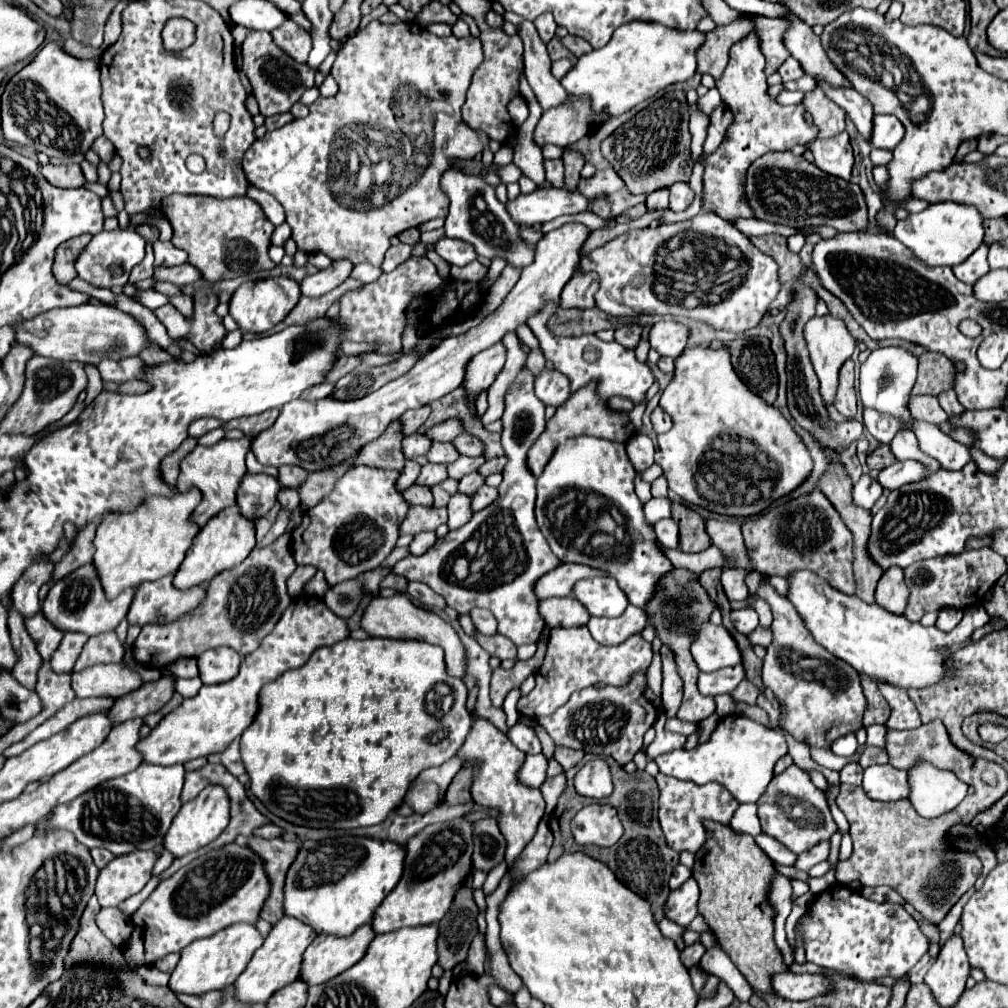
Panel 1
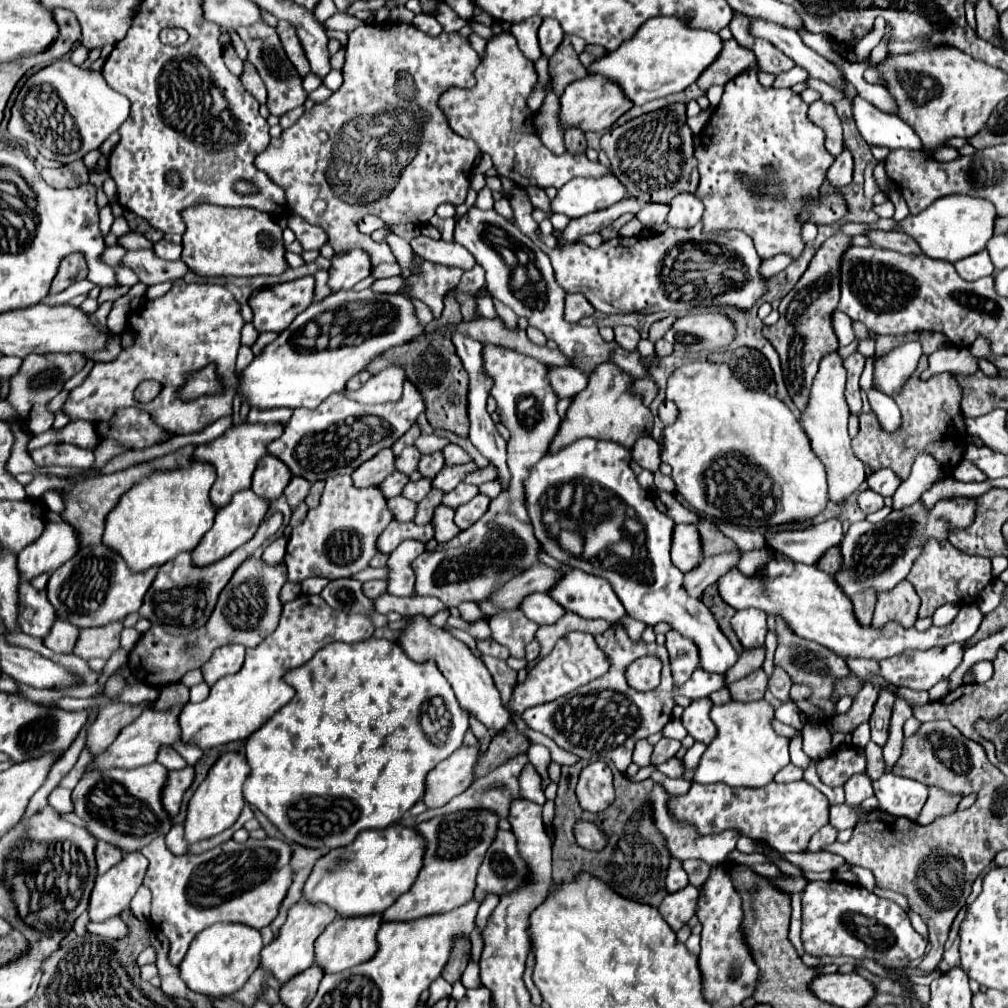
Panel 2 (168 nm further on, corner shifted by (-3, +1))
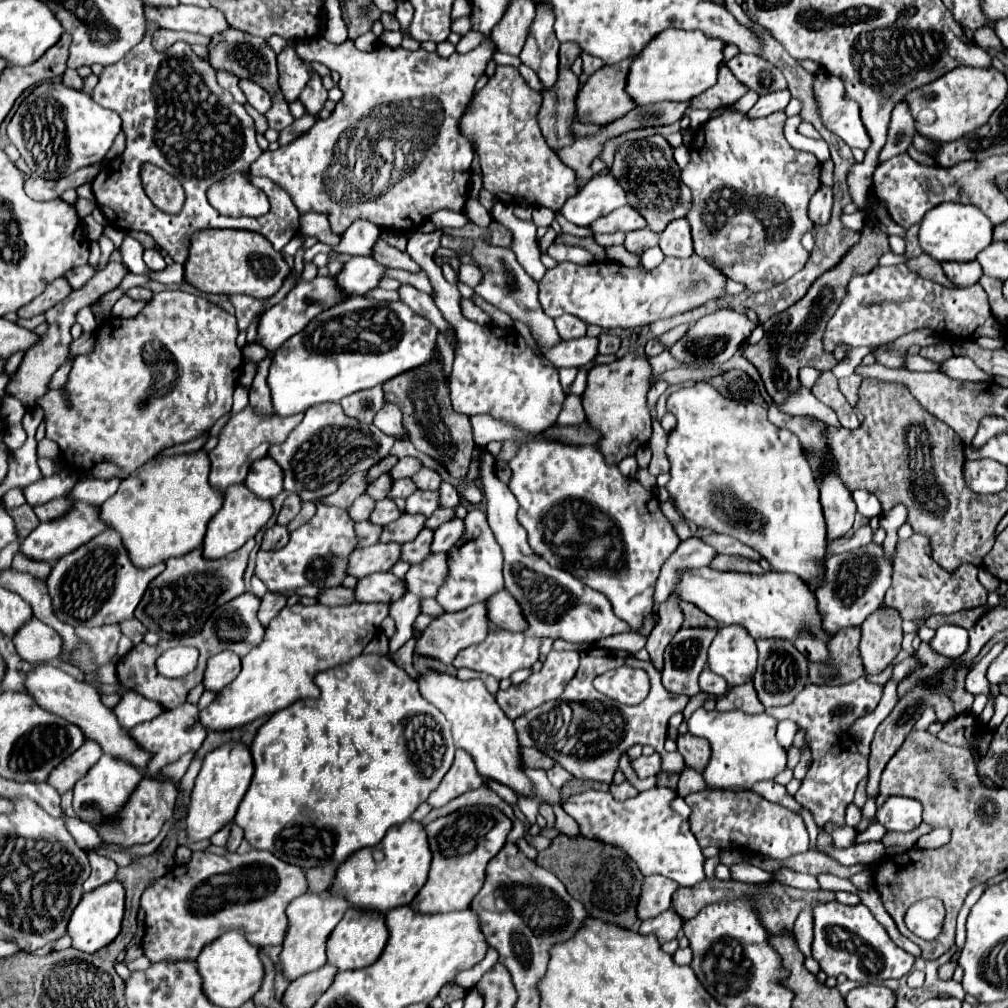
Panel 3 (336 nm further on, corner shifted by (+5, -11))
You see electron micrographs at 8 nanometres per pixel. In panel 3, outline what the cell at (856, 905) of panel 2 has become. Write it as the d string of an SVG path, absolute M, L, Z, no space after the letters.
M837 900L825 902L813 908L813 944L811 956L819 962L827 976L845 974L849 980L861 984L881 982L889 978L901 978L911 972L915 958L899 948L887 934L887 930L875 920L865 904L845 906Z

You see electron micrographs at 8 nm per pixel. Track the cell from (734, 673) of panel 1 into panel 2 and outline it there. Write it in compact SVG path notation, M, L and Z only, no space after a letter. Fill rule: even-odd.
M613 624L607 632L595 636L595 642L607 654L607 660L611 660L611 670L607 670L603 678L589 682L587 686L581 686L579 690L573 690L573 694L565 694L563 698L557 698L555 702L545 702L543 706L535 706L521 714L527 728L549 736L551 740L555 740L559 748L583 760L609 758L617 770L625 772L627 766L631 764L635 742L655 732L661 732L663 726L671 720L675 696L687 696L695 700L695 698L705 698L711 692L725 686L723 674L711 674L701 668L697 668L683 686L675 686L669 672L667 650L655 642L653 644L631 642L623 626ZM649 654L657 656L663 662L661 686L657 686L653 692L637 692L627 686L623 672L625 672L625 666L629 666L635 658L649 656Z

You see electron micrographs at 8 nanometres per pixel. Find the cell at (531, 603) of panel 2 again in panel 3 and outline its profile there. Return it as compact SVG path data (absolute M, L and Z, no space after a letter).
M507 590L493 594L487 600L487 608L489 608L487 616L495 626L509 630L509 632L525 632L527 630L527 620L523 616L519 602Z

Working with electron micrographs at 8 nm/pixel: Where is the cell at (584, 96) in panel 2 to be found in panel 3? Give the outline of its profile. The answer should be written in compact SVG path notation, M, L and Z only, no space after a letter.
M627 58L627 60L613 64L613 66L603 66L577 92L575 108L577 108L577 118L579 118L581 124L591 124L591 126L597 126L597 128L607 126L607 124L623 118L635 106L635 102L631 102L625 94L625 78L627 78L627 70L631 66L631 60L633 58Z

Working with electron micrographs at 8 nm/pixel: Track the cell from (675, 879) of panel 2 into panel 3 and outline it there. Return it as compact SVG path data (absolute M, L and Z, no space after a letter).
M647 876L643 880L643 894L639 898L639 918L647 920L671 908L671 896L677 882L663 876Z

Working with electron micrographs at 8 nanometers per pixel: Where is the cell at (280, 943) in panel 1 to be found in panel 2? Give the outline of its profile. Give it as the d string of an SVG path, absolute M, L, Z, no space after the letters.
M297 902L295 906L291 906L291 910L287 912L287 920L279 930L277 940L273 940L269 946L263 948L261 952L261 962L263 968L275 976L279 982L287 982L289 978L301 974L303 970L307 970L313 962L315 962L315 950L313 944L317 940L317 936L325 930L327 924L331 924L337 918L337 912L325 904L313 904L313 902Z

